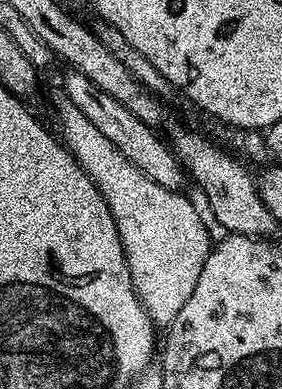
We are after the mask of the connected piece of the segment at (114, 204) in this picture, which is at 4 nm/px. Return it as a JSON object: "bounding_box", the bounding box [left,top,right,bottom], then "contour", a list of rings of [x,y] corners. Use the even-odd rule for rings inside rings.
{"bounding_box":[54,95,212,327],"contour":[[[65,95],[54,101],[54,113],[62,124],[60,140],[77,159],[79,167],[96,183],[104,203],[108,203],[112,219],[124,247],[126,262],[134,290],[146,314],[158,327],[169,327],[180,315],[180,307],[188,303],[188,295],[196,288],[196,279],[212,248],[210,233],[198,214],[198,209],[181,192],[152,183],[140,167],[128,163],[112,139],[100,135],[100,130],[84,116],[84,111]]]}

